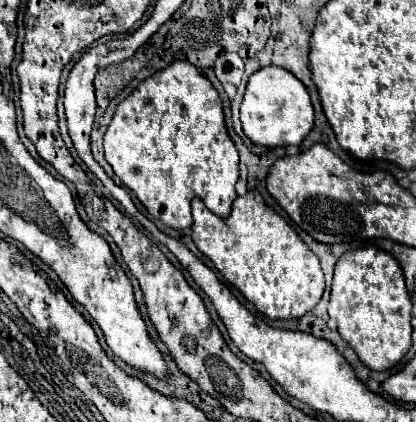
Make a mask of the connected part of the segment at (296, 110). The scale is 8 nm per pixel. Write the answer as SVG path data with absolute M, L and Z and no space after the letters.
M263 67L247 81L247 89L241 103L241 123L245 135L255 145L287 147L299 145L313 127L313 105L307 89L295 75L279 67Z

